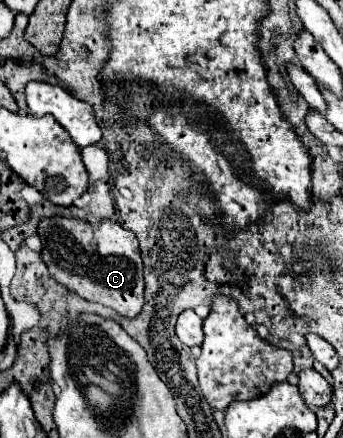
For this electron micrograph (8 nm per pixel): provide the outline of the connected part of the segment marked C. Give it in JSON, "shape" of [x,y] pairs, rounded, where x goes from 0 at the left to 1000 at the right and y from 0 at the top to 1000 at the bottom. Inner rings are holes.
{"shape":[[[152,495],[111,514],[111,537],[122,546],[122,591],[169,646],[251,687],[327,701],[356,724],[397,724],[408,715],[420,692],[420,632],[391,532],[332,505],[297,505],[292,518],[268,518],[239,500]]]}

